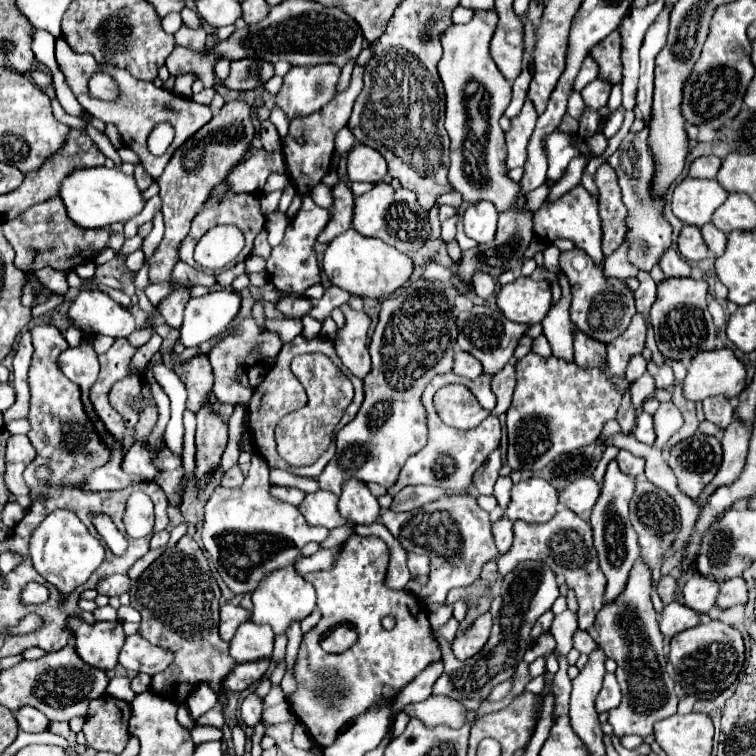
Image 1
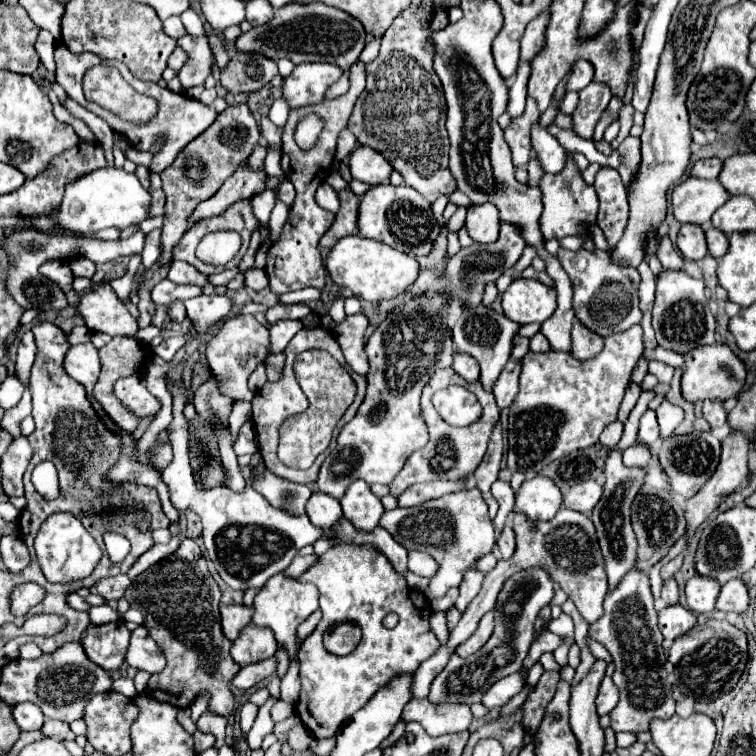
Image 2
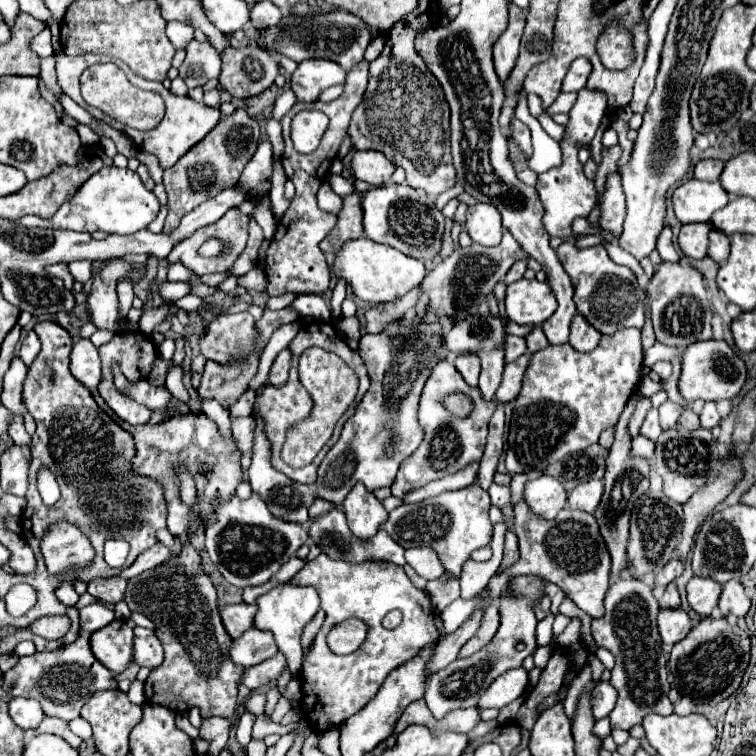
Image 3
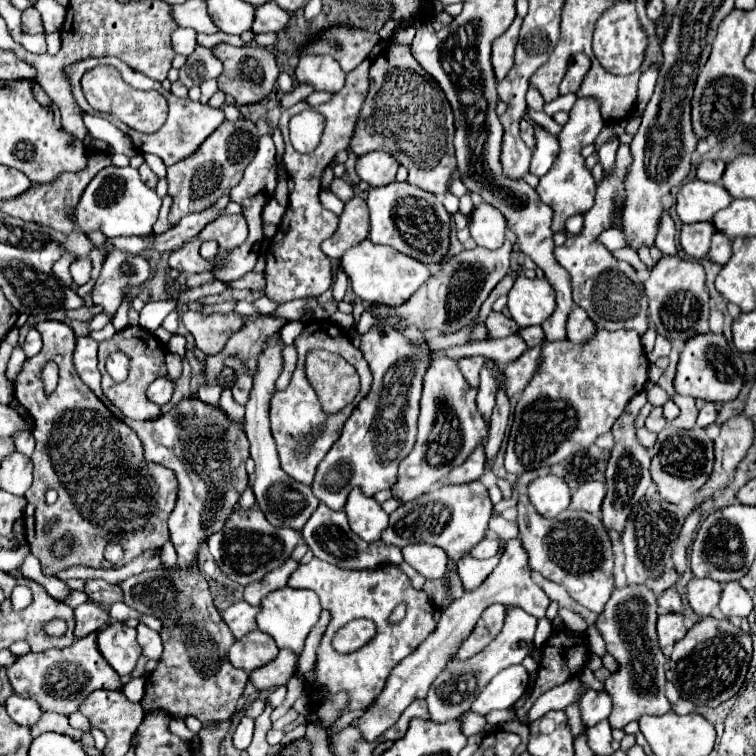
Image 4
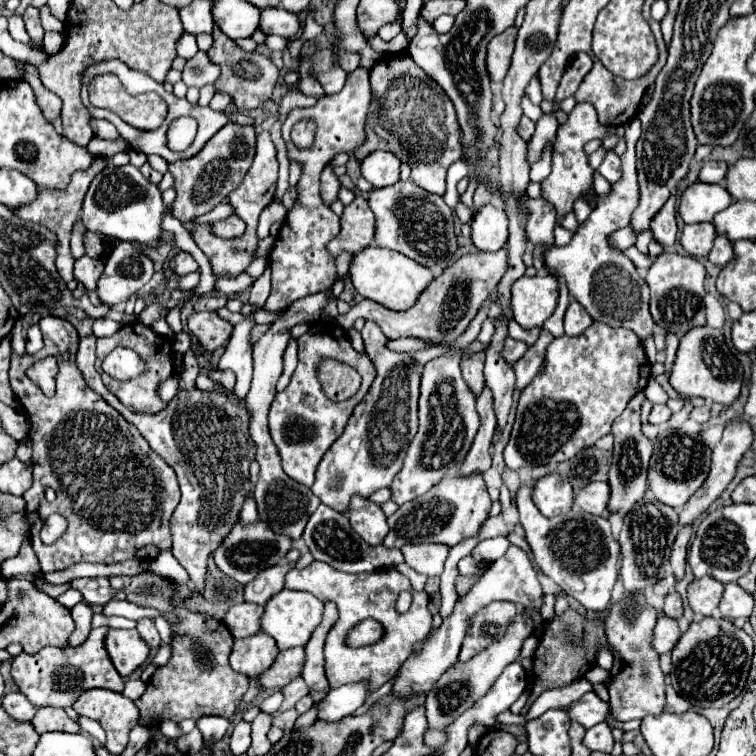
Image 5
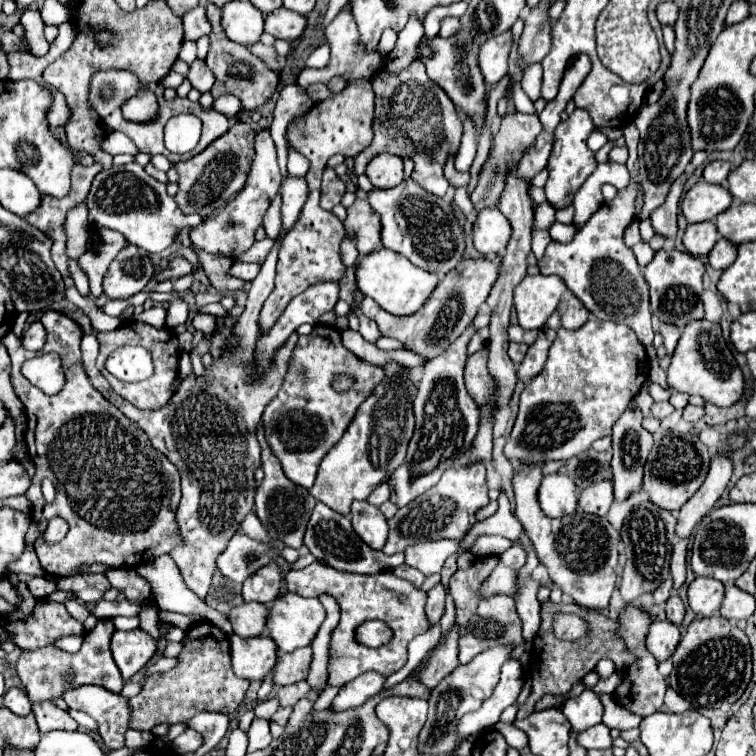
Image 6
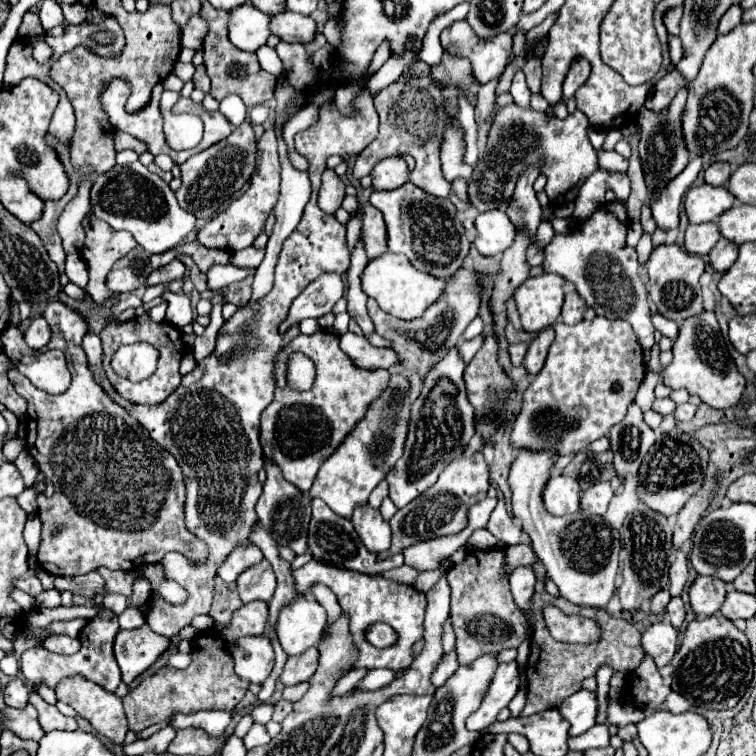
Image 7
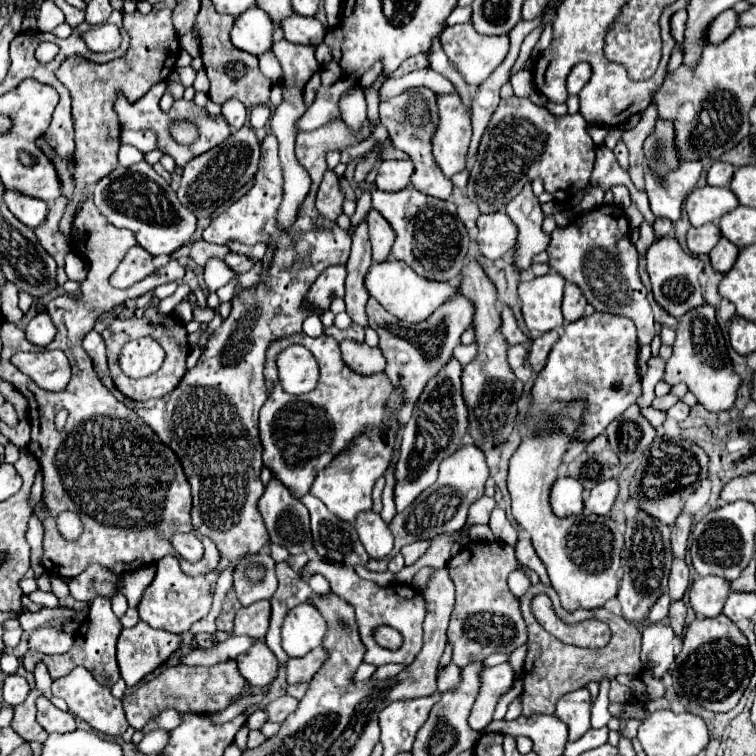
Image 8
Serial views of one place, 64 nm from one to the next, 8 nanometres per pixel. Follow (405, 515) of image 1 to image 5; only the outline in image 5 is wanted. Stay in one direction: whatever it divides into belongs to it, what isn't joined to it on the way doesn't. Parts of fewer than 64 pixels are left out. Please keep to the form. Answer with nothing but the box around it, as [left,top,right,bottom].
[384,474,490,548]

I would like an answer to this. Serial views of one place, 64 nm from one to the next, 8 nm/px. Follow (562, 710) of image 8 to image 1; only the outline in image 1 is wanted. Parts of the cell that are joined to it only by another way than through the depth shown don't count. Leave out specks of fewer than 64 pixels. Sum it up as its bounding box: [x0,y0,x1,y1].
[596,672,620,712]

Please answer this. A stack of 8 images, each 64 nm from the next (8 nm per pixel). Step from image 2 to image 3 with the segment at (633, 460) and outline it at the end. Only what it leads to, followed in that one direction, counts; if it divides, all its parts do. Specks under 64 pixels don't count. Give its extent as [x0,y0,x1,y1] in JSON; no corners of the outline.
[630,436,654,460]

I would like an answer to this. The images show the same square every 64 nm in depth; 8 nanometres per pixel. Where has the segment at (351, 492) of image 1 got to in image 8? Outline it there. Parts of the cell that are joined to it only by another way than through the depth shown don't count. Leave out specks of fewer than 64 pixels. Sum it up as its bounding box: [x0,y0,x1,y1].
[354,510,392,558]

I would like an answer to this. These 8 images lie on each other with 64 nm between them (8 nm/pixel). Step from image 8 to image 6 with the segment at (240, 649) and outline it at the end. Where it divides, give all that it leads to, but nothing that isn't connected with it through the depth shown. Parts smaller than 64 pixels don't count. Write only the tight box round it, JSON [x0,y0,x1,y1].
[146,657,178,677]

